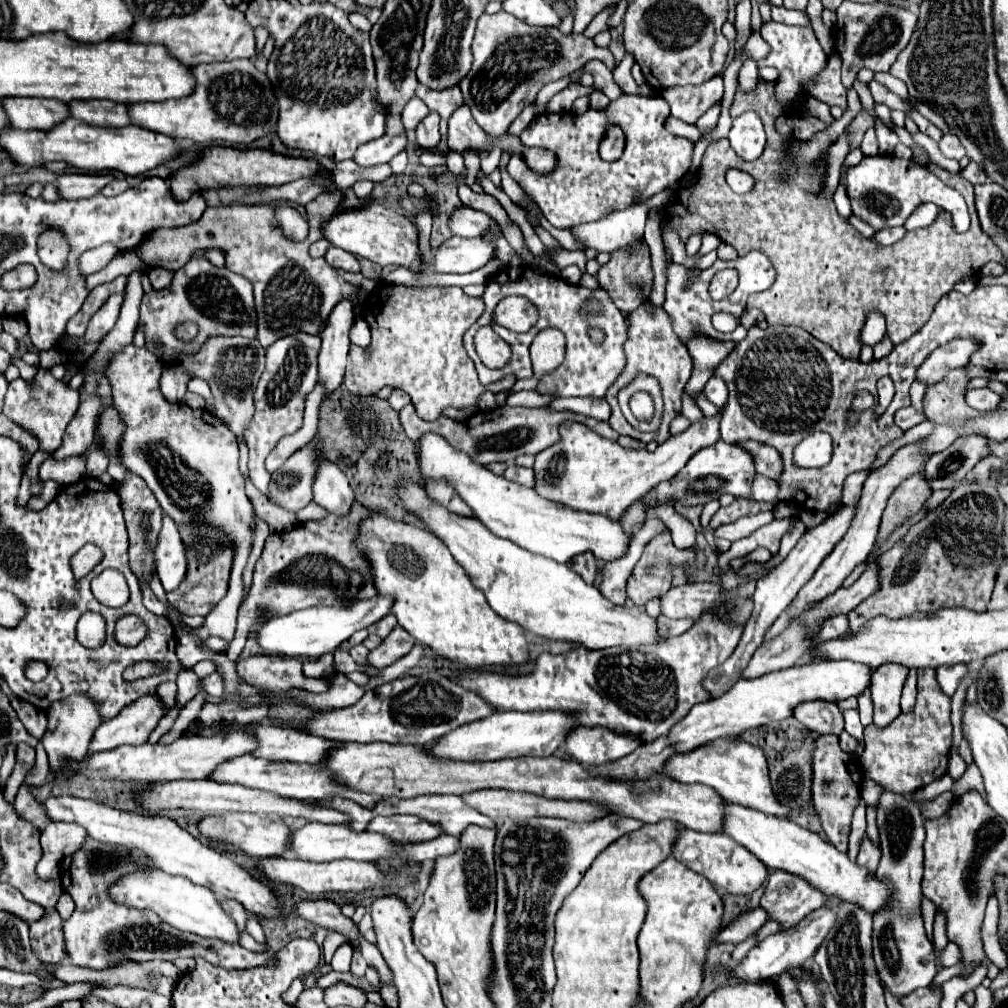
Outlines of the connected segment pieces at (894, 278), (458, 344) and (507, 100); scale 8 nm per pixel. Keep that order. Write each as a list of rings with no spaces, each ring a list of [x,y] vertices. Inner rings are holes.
[[[758,81],[752,91],[738,87],[730,115],[736,118],[746,111],[754,111],[764,123],[768,135],[764,153],[756,161],[744,161],[732,151],[728,139],[714,139],[704,151],[696,183],[692,187],[678,187],[670,195],[666,215],[682,243],[696,233],[714,233],[732,245],[739,256],[758,249],[770,257],[778,273],[776,283],[768,291],[754,293],[748,299],[750,307],[764,311],[768,325],[802,327],[812,337],[842,353],[842,357],[858,359],[858,335],[870,311],[882,313],[892,343],[902,343],[926,325],[934,305],[954,289],[954,283],[972,277],[988,261],[1004,259],[1002,251],[982,231],[974,207],[974,187],[960,173],[952,175],[938,165],[930,169],[966,199],[972,219],[966,233],[956,233],[952,215],[940,211],[932,225],[908,231],[900,241],[884,247],[874,239],[862,237],[848,219],[840,217],[834,201],[818,197],[826,183],[824,159],[828,149],[816,161],[802,167],[786,159],[788,145],[800,139],[782,137],[774,129],[776,117],[788,113],[788,105],[776,99],[776,83]],[[728,169],[746,169],[754,177],[752,191],[746,195],[730,191],[724,179]]]
[[[378,285],[362,303],[362,317],[370,327],[372,345],[360,349],[351,345],[343,384],[352,395],[372,395],[382,387],[402,389],[410,395],[418,417],[434,421],[446,407],[476,407],[480,387],[474,363],[464,351],[462,335],[484,313],[484,301],[468,297],[460,287],[406,287],[406,285]]]
[[[500,11],[496,15],[482,15],[478,19],[478,27],[476,27],[476,37],[474,37],[474,43],[472,43],[472,53],[474,53],[474,63],[472,63],[472,69],[468,71],[468,75],[462,79],[460,83],[460,89],[462,89],[462,95],[464,95],[464,103],[470,107],[472,111],[472,117],[476,119],[476,123],[484,129],[484,133],[490,137],[490,139],[498,139],[502,137],[510,123],[520,115],[520,111],[530,105],[534,99],[536,99],[536,93],[550,81],[556,81],[564,75],[572,75],[576,69],[580,69],[582,65],[586,65],[588,61],[592,59],[600,59],[608,69],[614,69],[614,57],[608,49],[602,49],[602,47],[596,47],[592,39],[584,37],[584,35],[576,35],[576,33],[570,33],[570,35],[562,35],[558,29],[538,29],[538,27],[532,27],[532,25],[526,25],[522,21],[518,21],[514,15],[506,13],[506,11]],[[498,61],[512,61],[512,73],[502,73],[500,69],[496,69],[498,65],[494,65],[494,71],[486,71],[486,63],[498,63]]]

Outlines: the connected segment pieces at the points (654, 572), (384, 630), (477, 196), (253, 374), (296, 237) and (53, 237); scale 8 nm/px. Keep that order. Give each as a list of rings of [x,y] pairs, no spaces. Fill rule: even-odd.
[[[670,531],[654,537],[640,561],[636,563],[628,583],[626,583],[626,593],[634,605],[644,605],[646,601],[660,597],[670,589],[670,569],[668,565],[678,563],[686,567],[688,563],[694,561],[694,551],[692,549],[676,549],[670,539]]]
[[[386,615],[382,621],[378,621],[378,623],[374,623],[372,627],[370,627],[370,633],[374,633],[374,635],[378,635],[378,637],[386,637],[386,635],[390,635],[390,631],[396,627],[396,617],[394,615]]]
[[[460,185],[458,187],[458,195],[460,195],[464,205],[468,205],[472,209],[480,209],[484,213],[490,213],[490,217],[494,217],[496,221],[506,217],[506,211],[502,209],[502,205],[488,193],[476,193],[468,185]]]
[[[212,337],[196,355],[182,357],[182,365],[188,371],[192,371],[196,377],[208,381],[210,389],[214,389],[214,399],[216,399],[214,415],[222,419],[222,423],[232,433],[242,435],[254,413],[252,391],[254,385],[258,385],[258,377],[264,371],[264,359],[266,359],[264,347],[256,339]]]
[[[278,205],[276,217],[280,221],[280,227],[284,235],[292,241],[302,241],[308,235],[308,221],[302,217],[300,211],[296,211],[290,205]]]
[[[46,231],[38,239],[38,255],[48,269],[62,269],[66,263],[66,239],[62,233]]]

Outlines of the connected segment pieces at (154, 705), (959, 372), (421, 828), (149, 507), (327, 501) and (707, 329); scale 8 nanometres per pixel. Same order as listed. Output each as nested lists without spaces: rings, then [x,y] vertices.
[[[140,697],[110,721],[104,721],[90,741],[86,757],[100,751],[110,751],[120,745],[142,745],[162,719],[158,697]]]
[[[963,368],[948,372],[940,382],[926,388],[924,395],[924,413],[930,423],[938,425],[950,421],[950,417],[978,417],[983,415],[970,409],[964,401],[966,391],[966,371]]]
[[[392,815],[392,817],[376,817],[368,825],[368,831],[386,833],[392,841],[428,841],[442,833],[436,825],[424,821],[416,815]]]
[[[128,473],[128,479],[124,483],[118,483],[118,495],[120,495],[120,503],[122,503],[122,511],[124,511],[124,521],[126,521],[126,529],[128,529],[128,537],[130,537],[130,569],[138,579],[150,579],[150,573],[154,571],[154,545],[160,533],[160,525],[162,525],[162,509],[154,497],[154,493],[150,493],[148,485],[134,473]]]
[[[328,459],[318,461],[318,475],[314,481],[314,501],[328,513],[344,517],[354,503],[354,491],[346,481],[346,475]]]
[[[716,261],[710,269],[704,269],[696,280],[689,278],[688,270],[683,265],[676,263],[670,263],[667,270],[666,281],[666,313],[668,317],[672,319],[672,327],[674,327],[674,333],[678,335],[678,339],[686,345],[692,335],[704,335],[704,337],[710,337],[714,341],[742,341],[742,337],[746,337],[746,329],[744,327],[738,327],[736,331],[732,333],[718,333],[712,323],[710,323],[710,317],[716,313],[716,311],[728,311],[728,313],[734,313],[734,315],[740,315],[740,311],[744,311],[744,305],[742,303],[730,303],[728,299],[722,299],[722,301],[714,301],[710,299],[710,293],[706,293],[706,297],[702,297],[702,289],[708,289],[710,285],[710,279],[714,277],[714,273],[718,269],[724,269],[728,267],[726,261]]]

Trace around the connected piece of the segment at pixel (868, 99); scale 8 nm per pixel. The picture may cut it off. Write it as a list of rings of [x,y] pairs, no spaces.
[[[856,79],[856,81],[854,81],[854,89],[858,91],[858,97],[860,97],[860,103],[862,103],[862,107],[864,107],[866,111],[872,111],[872,109],[874,109],[874,99],[872,99],[872,95],[870,95],[870,89],[868,89],[868,85]]]

